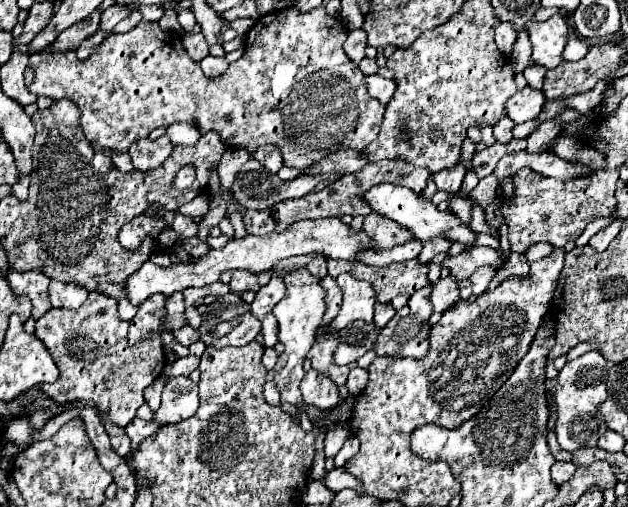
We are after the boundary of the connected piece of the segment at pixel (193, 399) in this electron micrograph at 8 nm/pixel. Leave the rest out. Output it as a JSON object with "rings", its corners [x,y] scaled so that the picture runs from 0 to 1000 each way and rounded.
{"rings":[[[293,742],[271,746],[261,761],[258,797],[252,813],[245,817],[245,832],[255,840],[283,836],[303,821],[309,821],[315,809],[315,761]]]}

